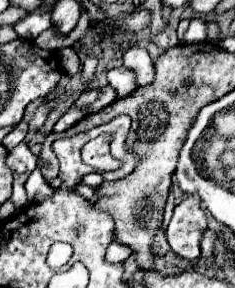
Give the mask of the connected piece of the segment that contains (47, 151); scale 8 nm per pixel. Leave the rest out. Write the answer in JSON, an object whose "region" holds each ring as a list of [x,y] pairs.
{"region":[[[69,129],[63,131],[63,133],[51,133],[51,135],[47,135],[45,141],[43,141],[43,147],[41,147],[41,173],[43,173],[43,177],[45,177],[47,181],[55,179],[57,173],[59,173],[59,169],[57,169],[57,157],[53,155],[51,145],[53,145],[55,139],[61,139],[63,135],[69,135]]]}

